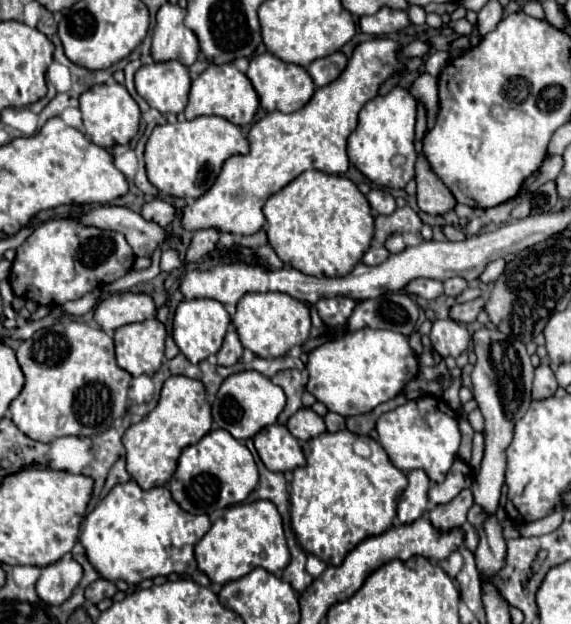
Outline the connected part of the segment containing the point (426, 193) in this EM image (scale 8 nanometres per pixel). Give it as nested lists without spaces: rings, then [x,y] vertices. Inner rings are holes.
[[[423,154],[417,158],[415,164],[415,180],[417,180],[417,204],[423,212],[431,214],[431,216],[441,216],[447,214],[449,210],[455,208],[455,198],[449,192],[449,188],[433,174],[433,170],[429,168],[427,160],[423,158]]]

